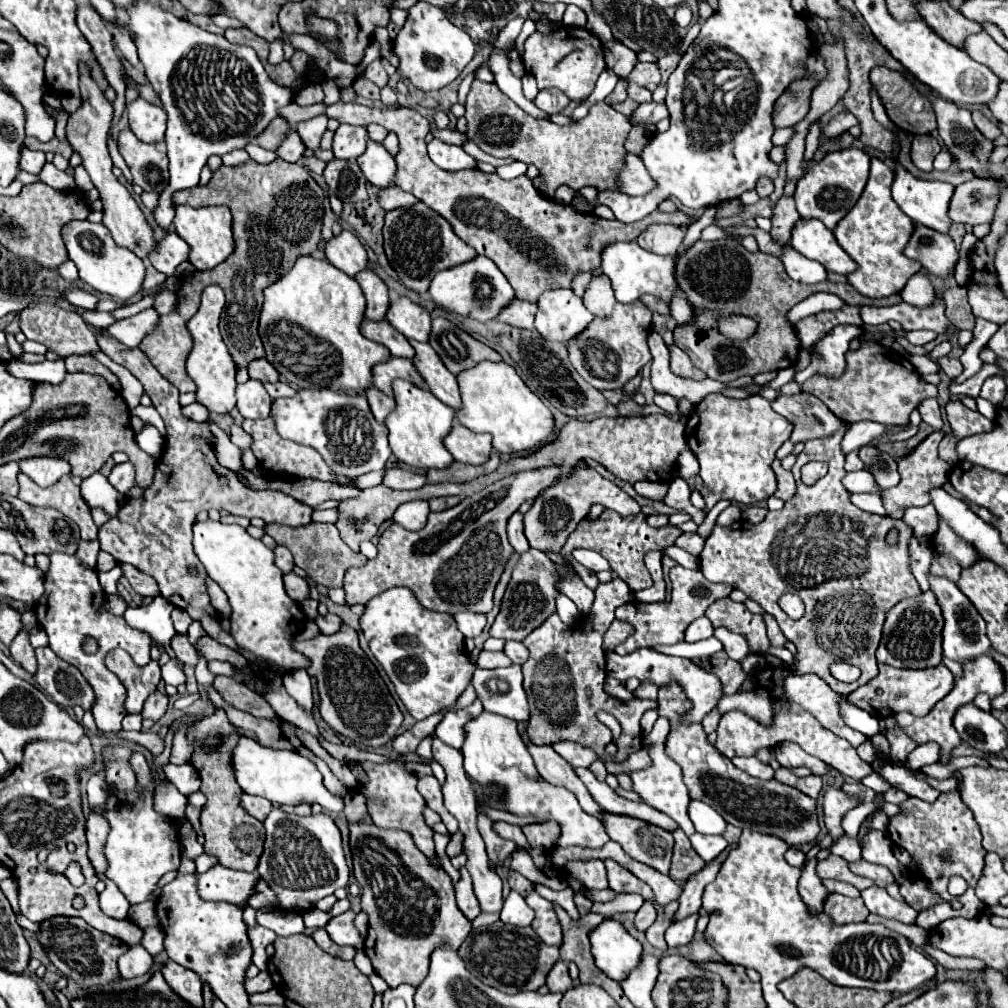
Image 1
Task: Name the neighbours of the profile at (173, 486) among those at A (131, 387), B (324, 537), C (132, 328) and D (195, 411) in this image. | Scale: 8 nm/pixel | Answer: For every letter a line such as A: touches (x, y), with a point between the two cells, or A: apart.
A: touches (125, 368)
B: touches (287, 525)
C: touches (119, 340)
D: touches (190, 419)

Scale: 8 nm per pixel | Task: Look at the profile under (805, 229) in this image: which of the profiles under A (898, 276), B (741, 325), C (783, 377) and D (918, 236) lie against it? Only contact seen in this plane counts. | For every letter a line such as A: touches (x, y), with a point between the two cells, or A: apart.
A: touches (845, 252)
B: apart
C: apart
D: apart

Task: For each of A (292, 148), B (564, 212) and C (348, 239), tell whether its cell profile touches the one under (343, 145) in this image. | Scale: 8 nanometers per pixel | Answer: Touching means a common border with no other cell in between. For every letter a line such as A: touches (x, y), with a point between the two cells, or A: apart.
A: apart
B: touches (353, 125)
C: apart

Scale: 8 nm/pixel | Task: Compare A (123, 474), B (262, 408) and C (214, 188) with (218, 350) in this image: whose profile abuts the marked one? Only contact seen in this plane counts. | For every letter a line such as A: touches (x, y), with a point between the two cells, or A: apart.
A: apart
B: touches (235, 395)
C: touches (218, 329)

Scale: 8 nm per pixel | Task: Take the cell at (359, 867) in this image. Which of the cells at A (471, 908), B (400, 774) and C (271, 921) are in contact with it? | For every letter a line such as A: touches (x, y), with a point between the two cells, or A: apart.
A: touches (457, 905)
B: touches (407, 834)
C: apart

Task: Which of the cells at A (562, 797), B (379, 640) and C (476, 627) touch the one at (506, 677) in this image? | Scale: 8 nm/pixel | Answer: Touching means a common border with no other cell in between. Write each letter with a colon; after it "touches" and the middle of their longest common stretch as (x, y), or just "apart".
A: touches (501, 714)
B: touches (472, 674)
C: apart

